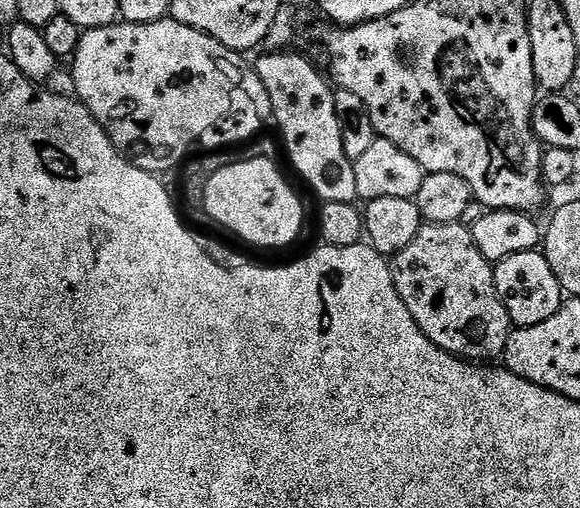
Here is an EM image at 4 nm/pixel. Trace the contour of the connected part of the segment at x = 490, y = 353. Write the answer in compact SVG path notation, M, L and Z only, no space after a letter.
M459 222L450 224L421 225L418 236L402 248L390 262L394 276L394 288L398 288L398 296L402 296L402 304L410 308L410 316L422 328L422 332L438 348L455 354L465 360L496 360L503 355L508 335L514 327L502 300L498 300L498 288L494 288L493 263L478 252L478 244L474 244L471 229Z

